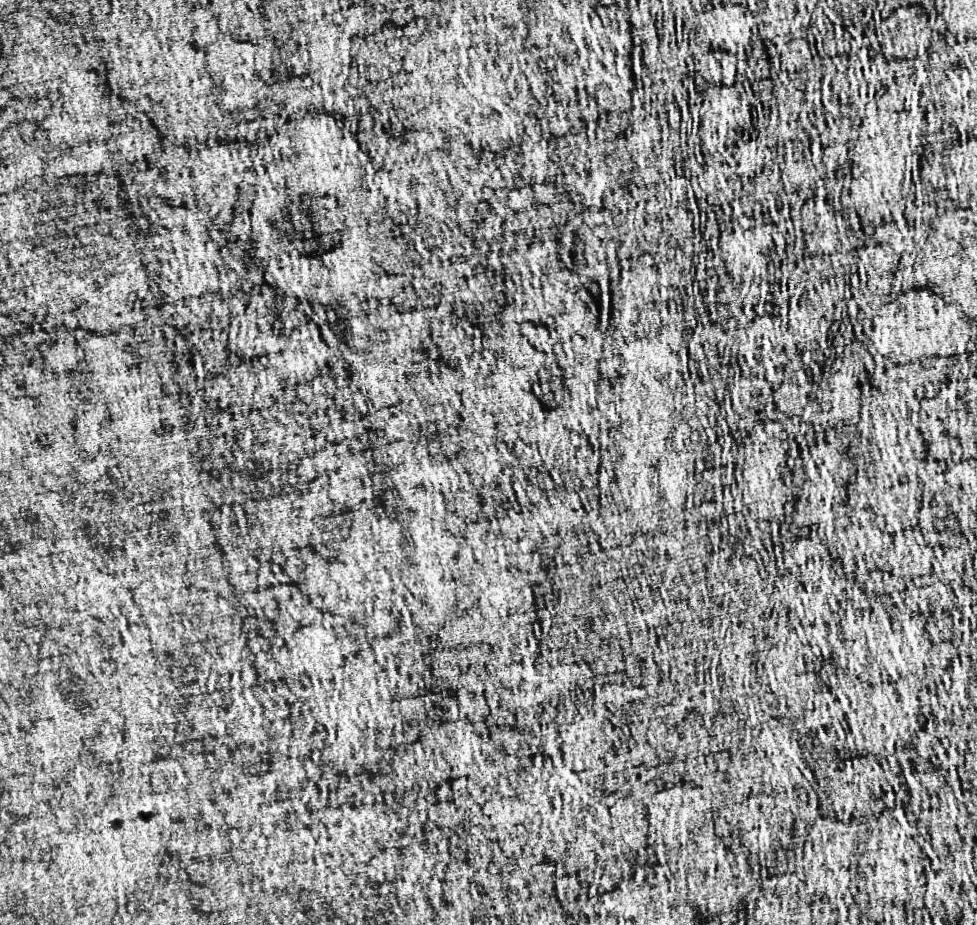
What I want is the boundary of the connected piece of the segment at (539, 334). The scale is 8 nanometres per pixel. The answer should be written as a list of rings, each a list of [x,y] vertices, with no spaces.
[[[523,320],[521,334],[541,352],[551,352],[555,344],[555,330],[551,326],[539,324],[537,320]]]

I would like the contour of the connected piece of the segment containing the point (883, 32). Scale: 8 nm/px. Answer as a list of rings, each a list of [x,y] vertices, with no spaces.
[[[899,6],[877,28],[877,42],[885,56],[911,60],[927,52],[929,26],[925,12],[917,6]]]

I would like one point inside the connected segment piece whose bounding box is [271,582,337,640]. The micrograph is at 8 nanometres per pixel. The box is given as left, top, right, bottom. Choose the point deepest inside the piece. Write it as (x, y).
(294, 610)

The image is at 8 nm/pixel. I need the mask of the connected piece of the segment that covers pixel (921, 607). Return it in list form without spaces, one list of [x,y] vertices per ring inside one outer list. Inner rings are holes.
[[[919,576],[907,582],[905,606],[915,614],[931,614],[939,610],[951,610],[951,592],[935,576]]]

